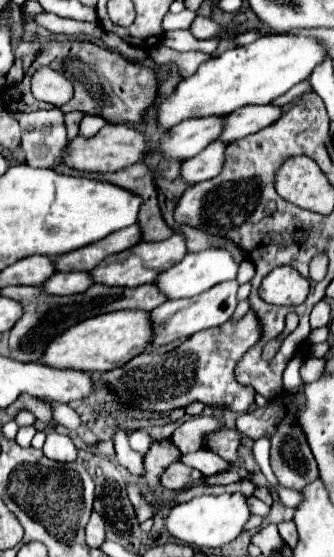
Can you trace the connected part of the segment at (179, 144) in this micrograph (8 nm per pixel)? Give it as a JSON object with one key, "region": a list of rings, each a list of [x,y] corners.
{"region":[[[197,117],[181,121],[161,137],[161,151],[175,161],[185,161],[203,151],[221,135],[225,117]]]}

